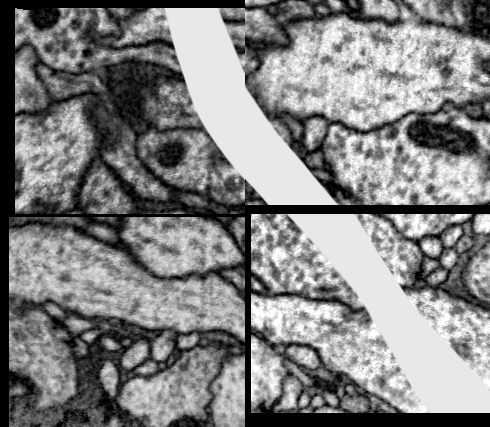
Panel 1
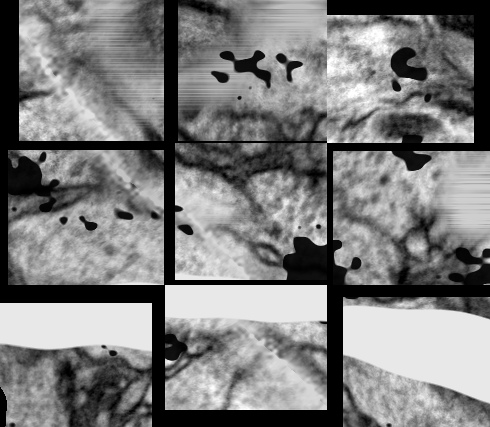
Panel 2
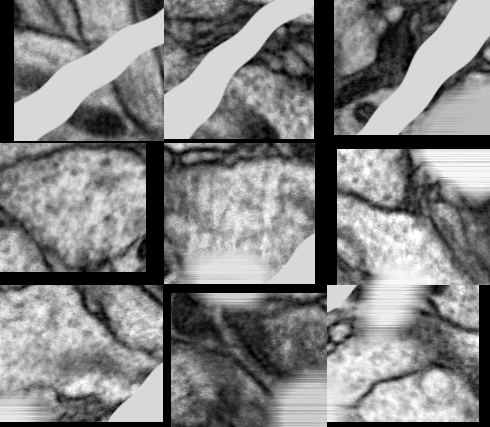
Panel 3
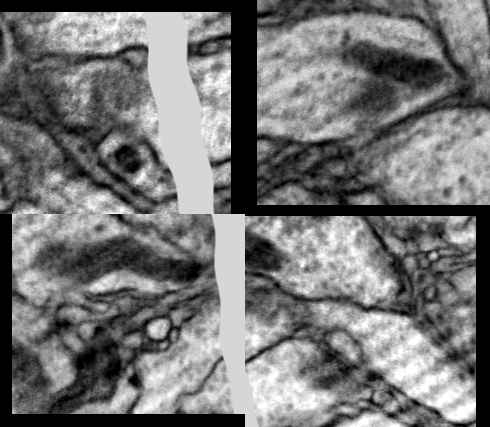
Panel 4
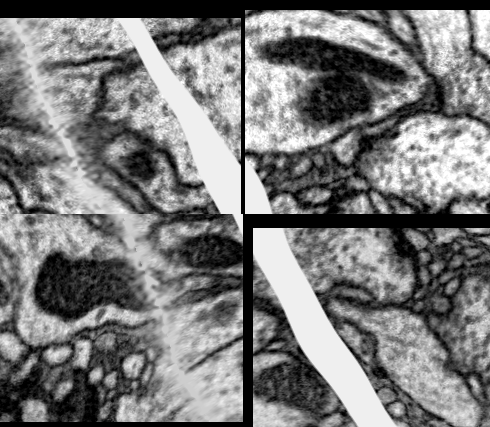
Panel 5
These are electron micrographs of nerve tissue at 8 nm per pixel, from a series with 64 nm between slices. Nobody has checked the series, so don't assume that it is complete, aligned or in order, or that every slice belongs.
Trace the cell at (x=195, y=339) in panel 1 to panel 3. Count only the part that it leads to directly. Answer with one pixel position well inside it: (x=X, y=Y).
(x=340, y=331)

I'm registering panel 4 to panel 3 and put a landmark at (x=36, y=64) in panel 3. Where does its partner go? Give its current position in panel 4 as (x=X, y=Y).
(x=390, y=49)

